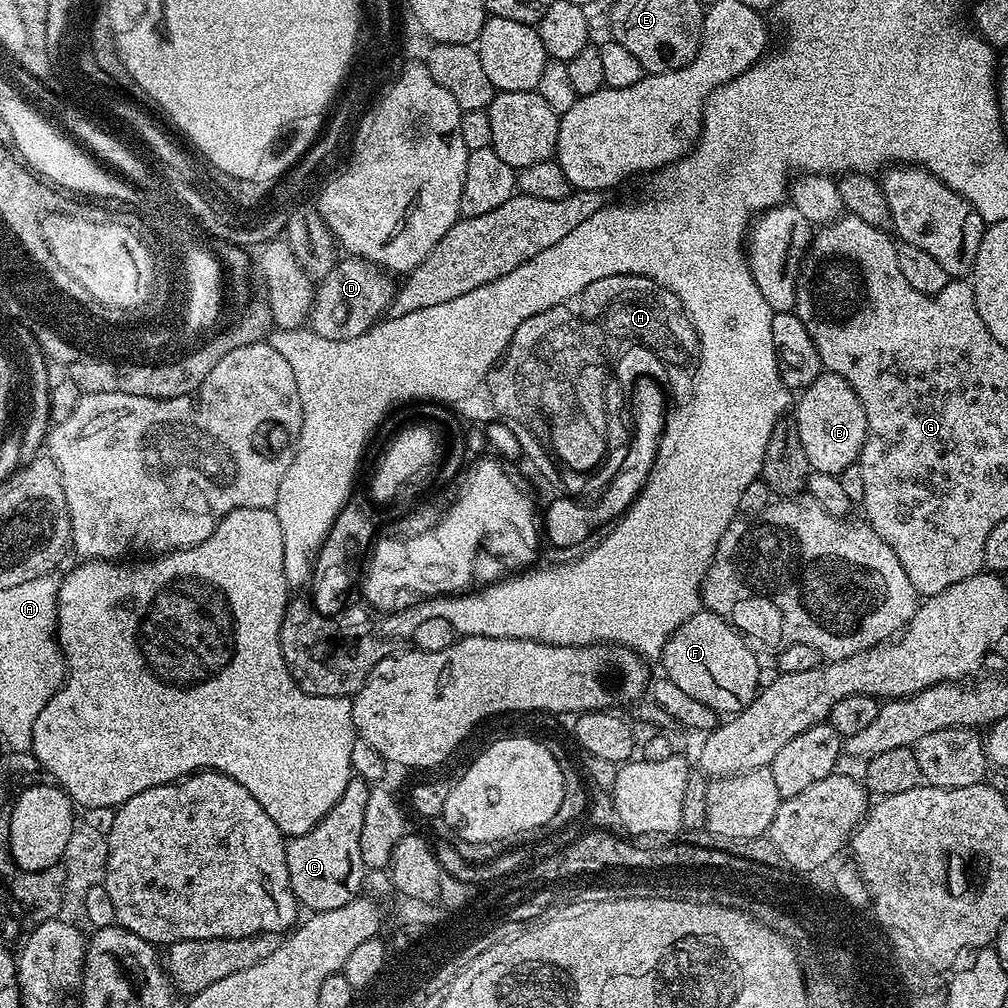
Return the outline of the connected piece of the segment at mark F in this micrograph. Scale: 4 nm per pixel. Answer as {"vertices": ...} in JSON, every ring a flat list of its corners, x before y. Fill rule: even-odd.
{"vertices":[[701,610,686,618,686,622,682,622,682,626,678,626,672,632,672,637,666,642,662,653,662,661,664,660,662,672,670,682,674,682,674,686,682,690,682,694,690,694,690,698,702,702,702,706,710,706,710,710,717,714,735,714,750,706,762,684,760,664,752,651,753,645,721,616]]}

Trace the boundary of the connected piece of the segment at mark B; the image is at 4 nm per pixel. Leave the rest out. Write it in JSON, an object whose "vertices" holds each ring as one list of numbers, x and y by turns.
{"vertices":[[827,370,821,371,820,376,799,393,794,412,795,408,798,438,802,438,802,450,806,450,811,471,839,476,846,466,859,461,868,433,866,410,862,410,862,402,846,378]]}

